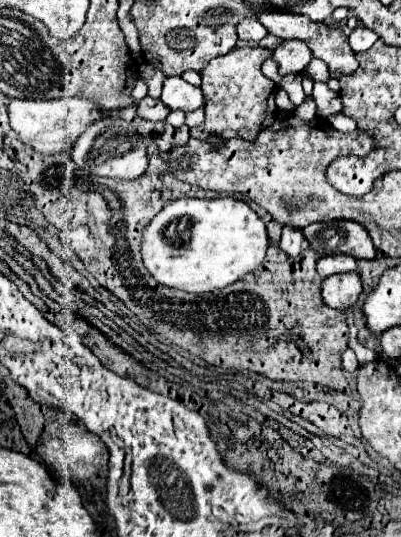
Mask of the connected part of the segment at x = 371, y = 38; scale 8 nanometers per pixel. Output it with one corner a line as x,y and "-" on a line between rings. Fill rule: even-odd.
357,26
357,28
349,34
349,46
351,46
353,52
365,52
365,50
369,50
377,40
379,40
379,36
377,36
373,30
365,28
365,26

